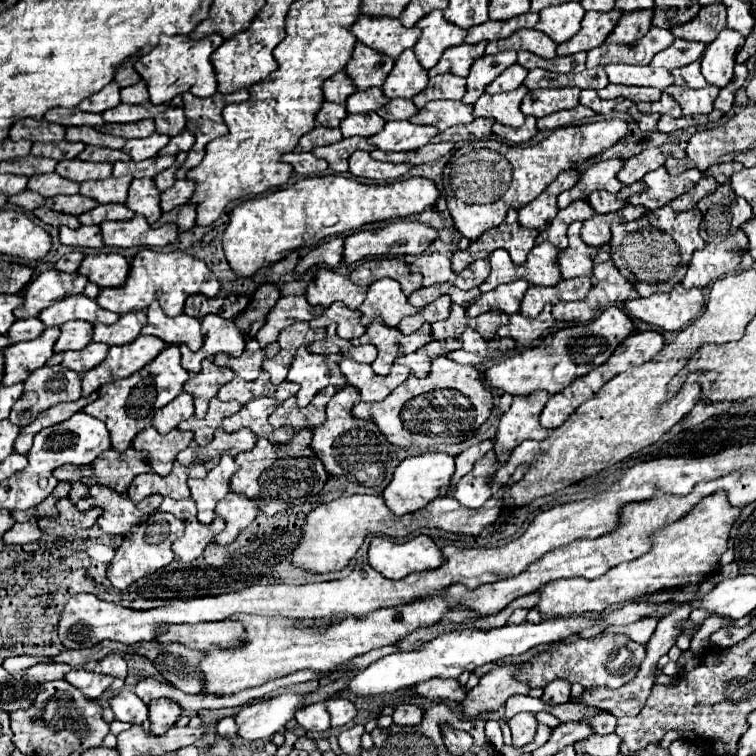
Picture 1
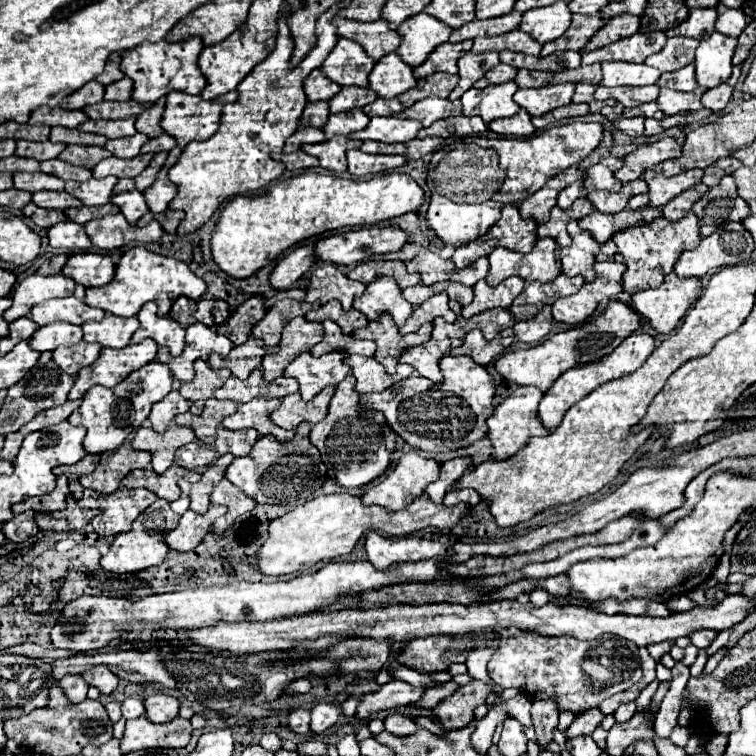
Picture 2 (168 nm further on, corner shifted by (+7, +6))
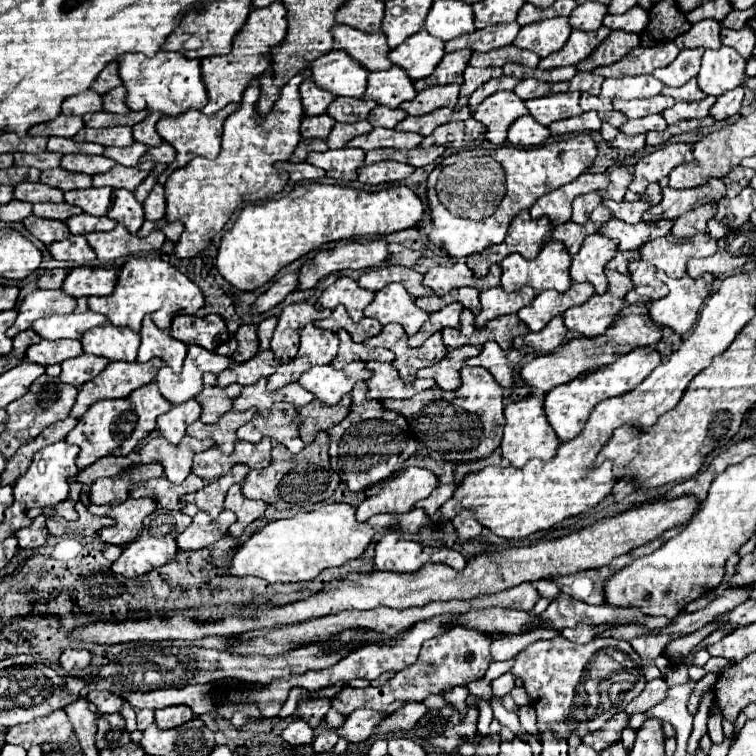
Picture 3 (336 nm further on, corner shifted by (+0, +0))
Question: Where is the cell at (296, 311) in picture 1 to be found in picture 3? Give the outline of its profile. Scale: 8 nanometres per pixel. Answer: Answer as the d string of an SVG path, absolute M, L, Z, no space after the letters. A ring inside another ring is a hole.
M307 302L287 306L279 316L279 324L277 324L273 340L271 340L271 350L273 350L275 358L293 360L299 350L301 330L315 320L327 318L329 314L331 314L331 310L317 310L313 304L307 304Z

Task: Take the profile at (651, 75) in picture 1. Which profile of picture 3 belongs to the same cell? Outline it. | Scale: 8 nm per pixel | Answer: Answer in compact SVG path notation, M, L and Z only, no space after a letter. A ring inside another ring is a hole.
M625 76L625 78L607 78L603 82L601 98L621 98L621 100L633 100L633 98L649 98L657 96L663 90L663 82L655 80L655 76Z

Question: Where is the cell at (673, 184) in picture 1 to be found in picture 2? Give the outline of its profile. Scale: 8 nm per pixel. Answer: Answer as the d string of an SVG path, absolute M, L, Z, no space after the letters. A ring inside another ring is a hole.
M654 166L654 168L646 170L642 174L642 178L648 184L648 202L650 202L650 206L664 206L666 202L670 202L680 192L684 192L684 190L692 188L694 184L698 184L702 174L704 172L700 168L694 168L694 170L686 170L678 176L666 178L662 174L660 166Z

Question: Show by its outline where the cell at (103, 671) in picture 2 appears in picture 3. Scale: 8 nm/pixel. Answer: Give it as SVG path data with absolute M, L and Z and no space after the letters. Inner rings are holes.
M89 690L87 700L97 706L97 712L99 712L101 716L103 716L103 714L115 714L115 712L119 712L121 706L123 706L123 698L111 694L111 692L107 692L107 690Z

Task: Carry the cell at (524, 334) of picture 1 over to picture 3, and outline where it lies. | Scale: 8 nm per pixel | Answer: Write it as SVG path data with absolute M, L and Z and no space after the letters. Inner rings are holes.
M557 316L543 328L543 332L529 332L527 336L523 336L523 340L535 352L549 354L565 342L565 334L567 334L567 328L563 324L563 318Z

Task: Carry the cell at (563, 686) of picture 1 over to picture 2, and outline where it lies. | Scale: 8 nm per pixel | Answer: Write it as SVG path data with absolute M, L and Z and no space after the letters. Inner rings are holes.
M554 698L532 702L532 722L538 734L538 744L544 750L552 740L552 730L558 726L558 702Z

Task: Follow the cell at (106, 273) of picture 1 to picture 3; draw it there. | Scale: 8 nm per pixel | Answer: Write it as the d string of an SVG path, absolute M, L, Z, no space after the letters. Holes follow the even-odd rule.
M73 268L63 282L63 292L81 296L109 296L117 284L117 272L113 268Z

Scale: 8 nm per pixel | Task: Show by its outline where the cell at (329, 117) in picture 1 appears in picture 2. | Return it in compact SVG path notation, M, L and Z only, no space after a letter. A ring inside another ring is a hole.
M310 102L306 104L300 122L302 126L314 126L314 128L324 128L326 120L330 116L330 106L328 102Z

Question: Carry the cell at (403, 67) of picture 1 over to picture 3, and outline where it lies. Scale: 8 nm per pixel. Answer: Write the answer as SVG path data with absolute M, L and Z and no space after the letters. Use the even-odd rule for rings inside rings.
M393 66L391 70L381 70L381 72L371 72L367 80L367 90L365 90L365 100L375 100L377 104L389 106L389 108L399 108L401 102L413 100L415 98L415 88L405 70L399 66Z

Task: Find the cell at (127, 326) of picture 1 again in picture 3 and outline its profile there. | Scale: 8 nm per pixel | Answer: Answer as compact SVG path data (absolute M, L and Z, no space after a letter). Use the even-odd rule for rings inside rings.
M101 326L83 334L83 352L103 356L111 362L135 362L139 350L139 334L123 326Z

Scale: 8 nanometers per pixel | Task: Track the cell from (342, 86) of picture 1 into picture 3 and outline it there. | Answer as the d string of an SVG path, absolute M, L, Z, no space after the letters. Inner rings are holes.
M305 78L305 82L299 86L301 92L301 102L303 102L303 110L305 116L317 116L317 114L325 114L327 106L333 102L333 94L329 94L327 90L321 90L319 86L313 84L311 78Z

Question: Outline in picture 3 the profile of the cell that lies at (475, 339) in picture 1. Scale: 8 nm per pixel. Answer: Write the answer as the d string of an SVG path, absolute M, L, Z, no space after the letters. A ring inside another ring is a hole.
M487 342L479 356L469 358L465 364L469 366L483 366L487 368L493 378L499 382L499 386L513 390L515 386L515 372L517 372L517 360L509 358L509 352L501 350L495 342Z

